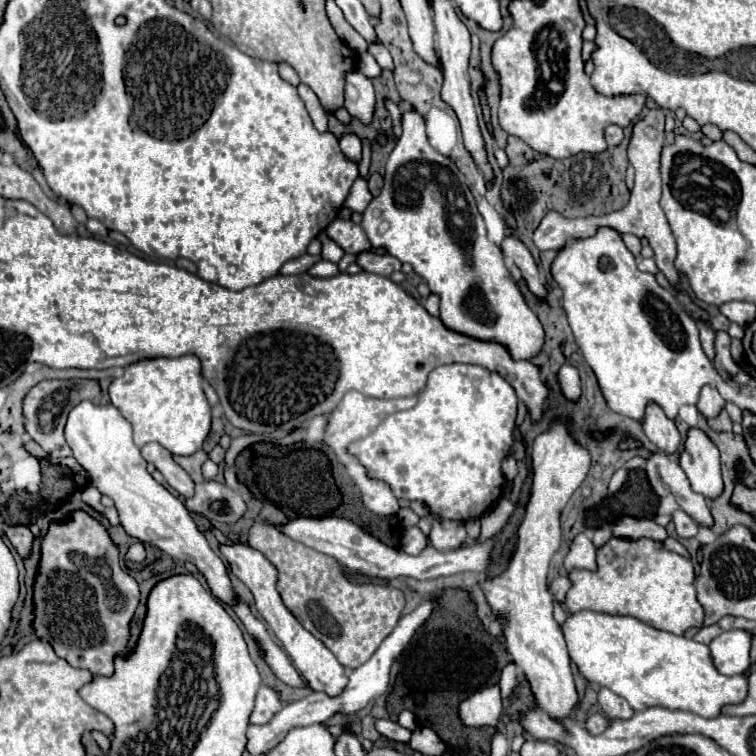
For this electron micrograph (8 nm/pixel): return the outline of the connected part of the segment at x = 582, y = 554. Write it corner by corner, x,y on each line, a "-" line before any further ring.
579,534
573,540
571,550
565,556
565,570
567,572
571,572
571,570
597,570
595,546
585,534

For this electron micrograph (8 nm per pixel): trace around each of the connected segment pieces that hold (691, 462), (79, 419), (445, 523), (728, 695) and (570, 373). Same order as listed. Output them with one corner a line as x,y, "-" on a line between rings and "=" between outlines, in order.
699,428
689,430
685,450
679,456
679,464
695,492
703,494
707,500
715,500
721,496
723,478
719,450
=
91,400
79,402
69,412
65,424
65,440
71,446
75,460
89,472
93,486
101,494
113,498
121,518
121,526
129,536
141,540
143,544
161,548
175,560
193,562
205,576
213,596
217,596
225,604
235,602
235,592
231,588
223,560
211,550
183,502
151,478
151,474
147,472
147,462
143,460
139,448
133,444
131,424
113,404
93,404
=
435,518
429,538
437,550
455,550
467,540
467,532
461,522
=
597,612
571,614
561,630
579,672
587,680
625,698
635,712
661,706
717,718
723,706
741,704
747,698
747,676
719,674
709,646
693,638
649,628
649,624
641,624
641,620
631,616
605,616
=
563,364
557,372
557,382
561,388
561,394
571,400
571,402
579,402
581,398
581,380
579,380
579,370
571,364

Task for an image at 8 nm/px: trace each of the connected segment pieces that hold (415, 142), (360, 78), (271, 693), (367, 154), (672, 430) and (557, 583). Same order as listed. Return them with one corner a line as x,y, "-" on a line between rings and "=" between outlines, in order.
417,112
403,114
403,134
385,164
383,178
385,184
379,196
369,202
361,222
371,246
383,248
399,262
409,262
413,266
415,274
419,274
429,284
429,290
439,296
441,322
449,330
485,342
499,342
507,348
513,360
535,358
543,350
543,326
513,282
503,262
501,248
487,238
485,222
477,210
467,178
459,172
451,158
445,158
431,148
425,134
425,120
=
359,70
347,76
345,86
345,108
347,112
363,124
371,124
375,112
375,88
373,82
363,76
=
261,686
255,702
255,710
251,714
251,724
267,724
279,710
283,708
279,692
269,686
=
367,139
362,140
362,159
359,164
359,175
367,179
371,164
371,143
=
649,404
647,408
645,420
643,420
643,432
665,454
673,454
681,446
681,434
675,422
669,420
657,404
=
555,578
551,582
551,592
553,592
555,600
559,600
559,602
565,600
565,594
567,594
569,588
571,588
571,580
569,578

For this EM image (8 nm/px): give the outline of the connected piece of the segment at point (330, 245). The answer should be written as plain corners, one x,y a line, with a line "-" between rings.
321,232
319,238
321,238
321,242
323,242
323,252
321,252
321,256
323,256
325,260
329,260
329,262
339,262
345,252
343,252
333,240
329,240
325,232

